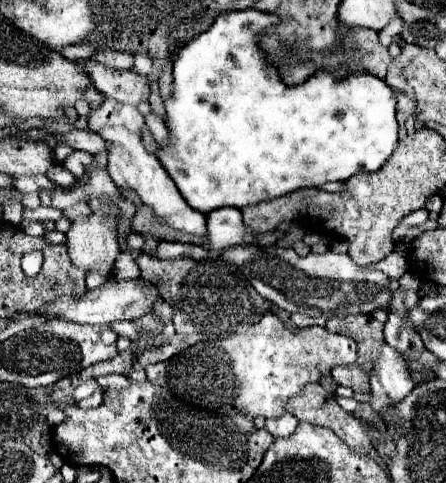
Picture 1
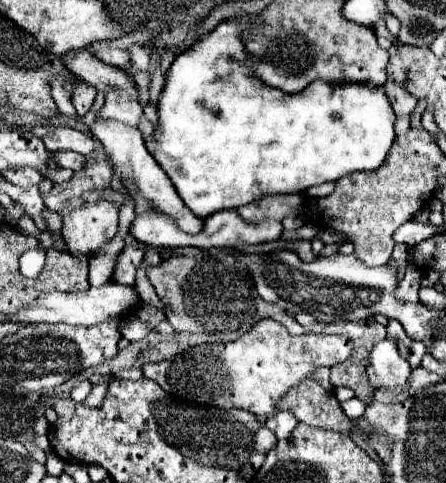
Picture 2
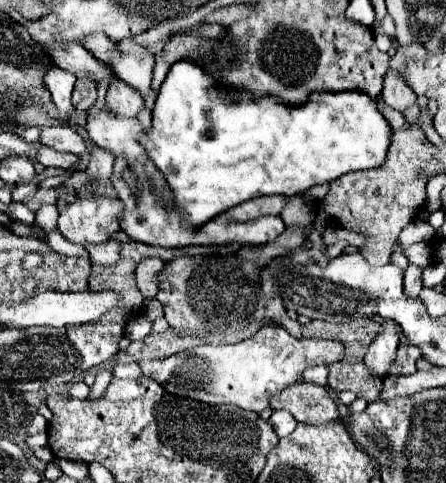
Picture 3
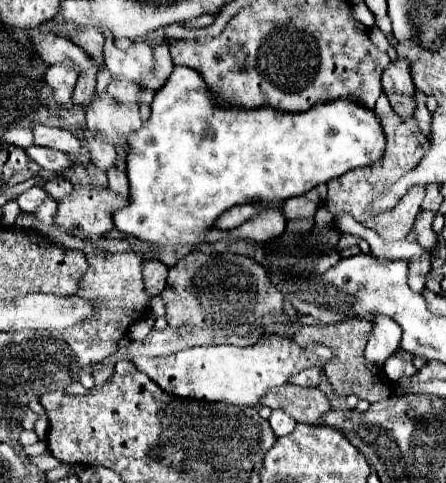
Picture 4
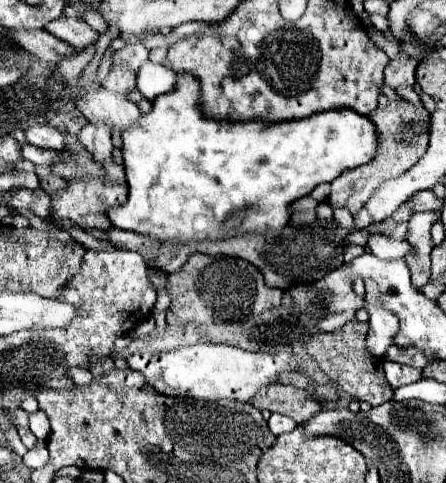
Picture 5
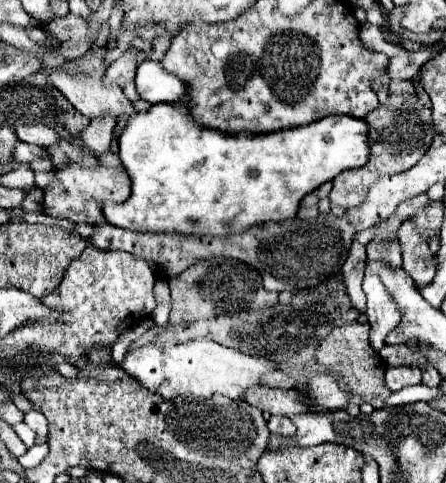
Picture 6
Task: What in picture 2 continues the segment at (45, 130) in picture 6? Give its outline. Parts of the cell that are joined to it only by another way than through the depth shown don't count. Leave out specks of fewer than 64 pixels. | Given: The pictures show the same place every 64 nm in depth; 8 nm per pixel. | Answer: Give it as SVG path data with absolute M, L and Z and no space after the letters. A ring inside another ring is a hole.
M56 128L54 132L48 132L44 138L44 146L50 152L58 152L58 150L72 150L78 154L92 154L96 150L96 140L88 138L86 134L74 130L74 128Z

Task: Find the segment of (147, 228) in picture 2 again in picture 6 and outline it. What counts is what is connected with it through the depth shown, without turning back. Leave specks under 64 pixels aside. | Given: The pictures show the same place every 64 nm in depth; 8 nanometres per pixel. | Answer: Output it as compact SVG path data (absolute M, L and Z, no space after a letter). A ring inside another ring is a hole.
M188 96L180 104L156 104L148 112L138 112L128 120L118 138L120 160L130 174L132 194L122 204L104 204L104 218L120 228L134 232L182 232L192 236L222 236L240 232L254 224L280 222L298 214L306 194L342 170L358 168L368 162L368 126L350 116L328 116L310 126L280 130L264 136L226 136L216 130L200 128L188 116Z

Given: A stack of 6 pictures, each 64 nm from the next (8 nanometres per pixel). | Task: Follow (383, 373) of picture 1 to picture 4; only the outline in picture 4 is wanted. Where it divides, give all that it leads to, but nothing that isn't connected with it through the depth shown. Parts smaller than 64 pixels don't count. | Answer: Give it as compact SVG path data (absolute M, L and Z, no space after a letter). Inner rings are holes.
M376 314L372 322L374 322L374 328L368 336L368 346L366 346L364 356L370 362L382 366L386 362L386 358L390 358L392 352L398 348L402 330L390 316Z

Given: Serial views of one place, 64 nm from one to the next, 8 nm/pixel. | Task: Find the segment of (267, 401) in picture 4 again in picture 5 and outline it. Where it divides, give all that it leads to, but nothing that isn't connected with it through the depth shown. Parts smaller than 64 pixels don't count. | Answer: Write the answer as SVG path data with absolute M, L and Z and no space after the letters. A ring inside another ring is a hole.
M270 384L268 388L260 388L260 392L256 392L250 404L258 410L270 410L276 414L290 416L298 424L322 410L322 404L314 400L306 390L280 384Z

